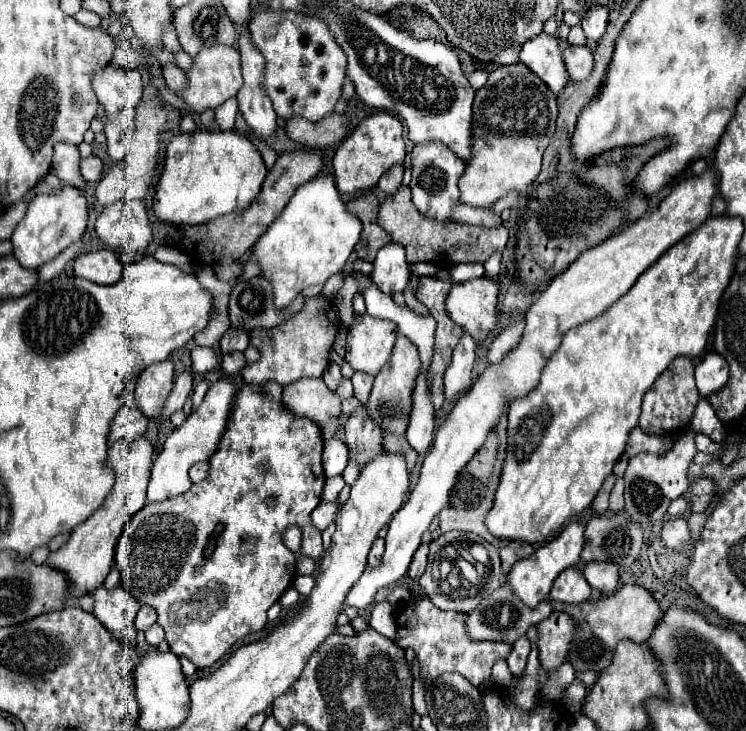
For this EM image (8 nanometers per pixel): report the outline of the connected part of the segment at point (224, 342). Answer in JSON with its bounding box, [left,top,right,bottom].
[219,328,249,354]

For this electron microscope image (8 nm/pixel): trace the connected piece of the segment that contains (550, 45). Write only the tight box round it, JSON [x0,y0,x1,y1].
[519,34,569,96]

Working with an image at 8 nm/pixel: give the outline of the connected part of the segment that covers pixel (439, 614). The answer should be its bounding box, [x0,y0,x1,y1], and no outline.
[395,598,511,686]

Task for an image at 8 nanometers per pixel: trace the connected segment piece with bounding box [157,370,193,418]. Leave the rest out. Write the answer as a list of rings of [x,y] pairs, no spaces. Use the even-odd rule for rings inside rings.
[[[185,370],[183,374],[177,376],[175,384],[173,384],[173,390],[169,394],[169,402],[167,406],[163,408],[163,414],[159,414],[157,418],[169,418],[175,410],[183,408],[187,396],[193,392],[193,372],[191,370]]]

